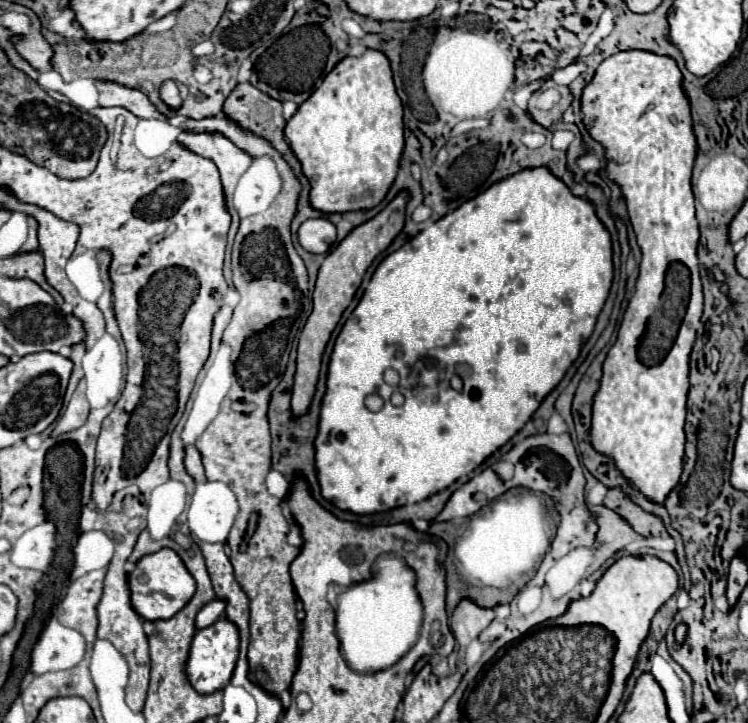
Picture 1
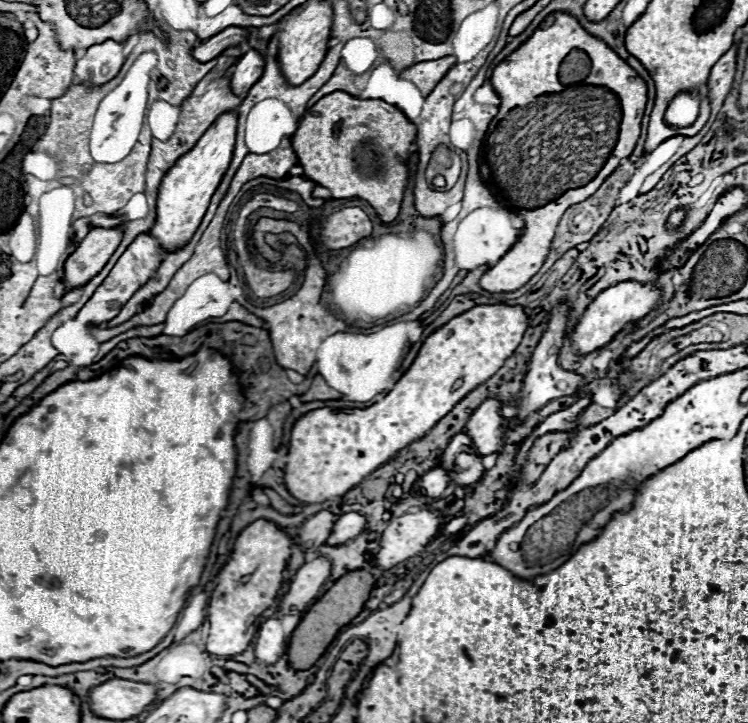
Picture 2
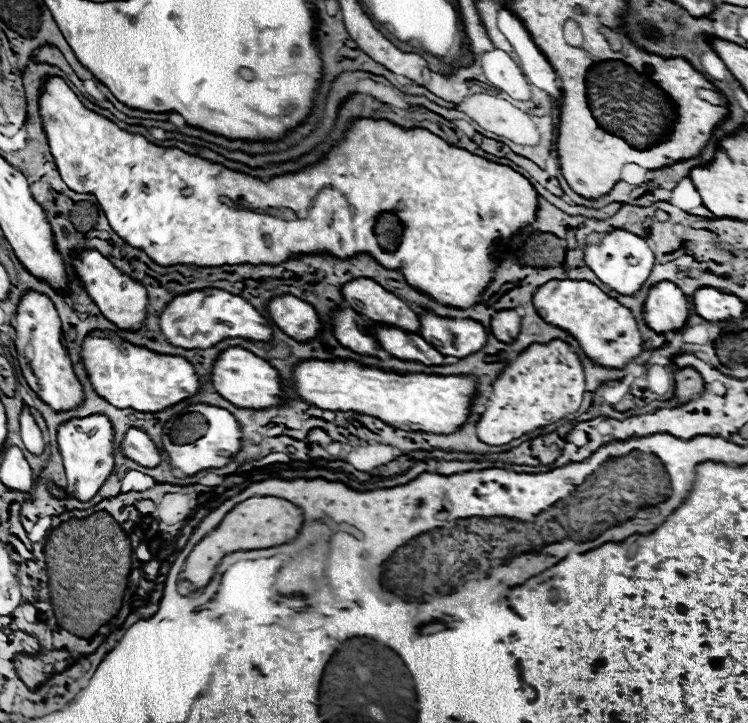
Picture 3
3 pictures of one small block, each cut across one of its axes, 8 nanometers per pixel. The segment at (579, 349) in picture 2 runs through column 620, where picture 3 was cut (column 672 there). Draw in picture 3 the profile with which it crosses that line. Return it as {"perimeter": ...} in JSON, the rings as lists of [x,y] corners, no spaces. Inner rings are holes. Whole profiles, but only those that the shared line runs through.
{"perimeter":[[[662,280],[648,290],[644,302],[644,314],[646,314],[644,318],[646,324],[654,332],[678,330],[688,320],[690,302],[674,282]]]}

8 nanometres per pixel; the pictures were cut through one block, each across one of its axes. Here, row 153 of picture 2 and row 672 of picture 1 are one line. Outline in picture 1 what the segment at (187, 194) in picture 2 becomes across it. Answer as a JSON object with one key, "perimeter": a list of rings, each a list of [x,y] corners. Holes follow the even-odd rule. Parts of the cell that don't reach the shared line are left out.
{"perimeter":[[[226,616],[218,618],[208,628],[198,630],[194,640],[192,640],[190,656],[188,656],[188,678],[190,678],[190,684],[200,694],[212,694],[216,690],[226,688],[226,684],[232,678],[236,660],[238,660],[238,650],[240,650],[238,626],[234,622],[230,622]]]}

